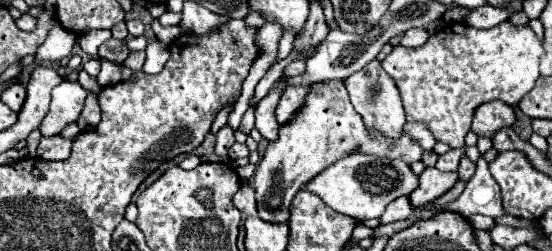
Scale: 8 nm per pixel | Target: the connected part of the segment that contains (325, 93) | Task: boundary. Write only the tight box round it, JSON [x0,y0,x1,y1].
[253,80,423,224]

